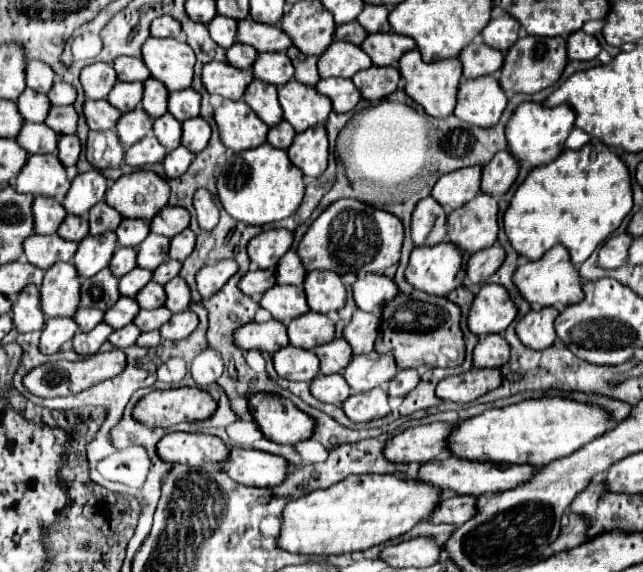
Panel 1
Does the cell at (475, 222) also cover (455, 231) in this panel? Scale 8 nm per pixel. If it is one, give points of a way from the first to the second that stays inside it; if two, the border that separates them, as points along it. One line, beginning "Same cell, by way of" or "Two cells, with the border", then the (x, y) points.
Same cell, by way of (472, 229)

